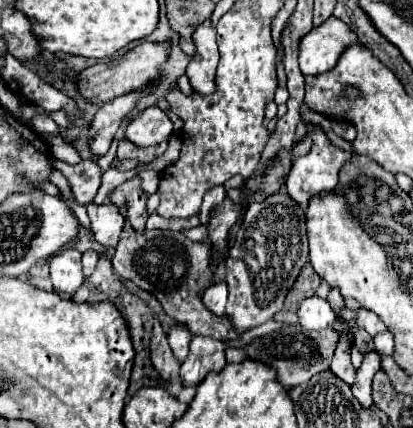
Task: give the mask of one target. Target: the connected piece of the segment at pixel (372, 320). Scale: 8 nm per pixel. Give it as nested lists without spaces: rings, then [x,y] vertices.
[[[359,309],[357,311],[357,325],[366,330],[372,337],[387,331],[387,327],[381,323],[381,319],[367,309]]]

